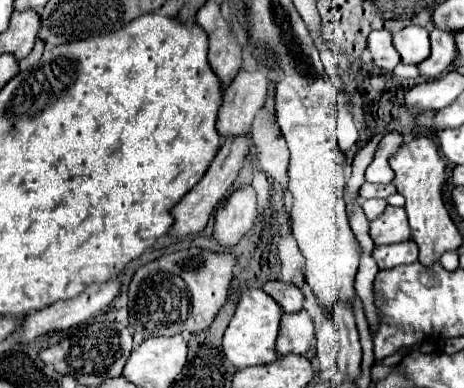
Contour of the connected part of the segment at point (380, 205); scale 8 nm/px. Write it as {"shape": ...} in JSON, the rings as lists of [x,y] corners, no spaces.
{"shape":[[[363,200],[363,212],[369,220],[373,220],[377,214],[381,214],[385,206],[387,206],[387,200]]]}

